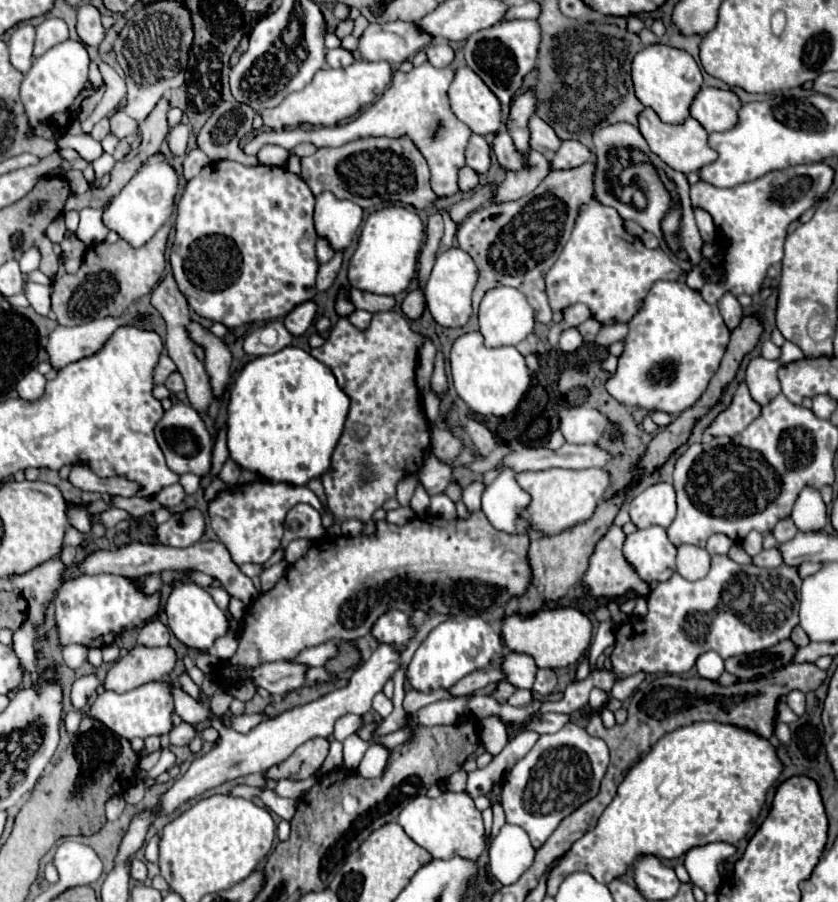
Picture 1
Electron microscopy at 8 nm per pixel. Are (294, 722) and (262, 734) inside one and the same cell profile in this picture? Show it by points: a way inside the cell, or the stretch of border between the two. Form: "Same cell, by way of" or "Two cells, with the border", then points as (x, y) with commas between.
Same cell, by way of (279, 733)

